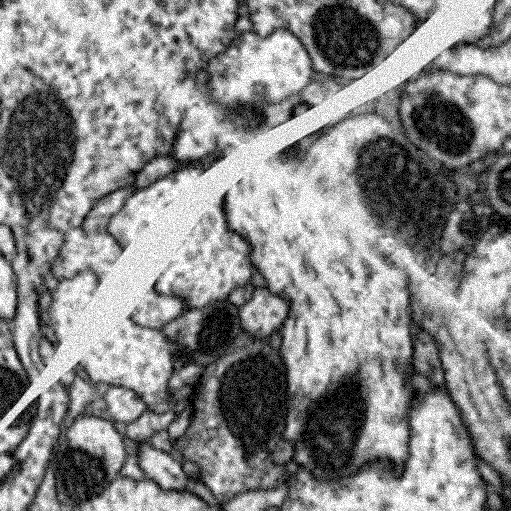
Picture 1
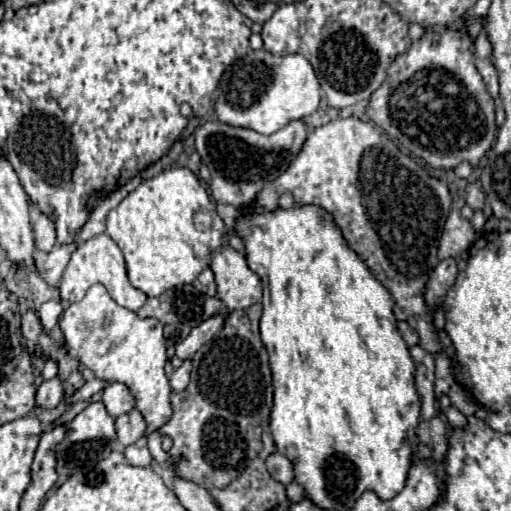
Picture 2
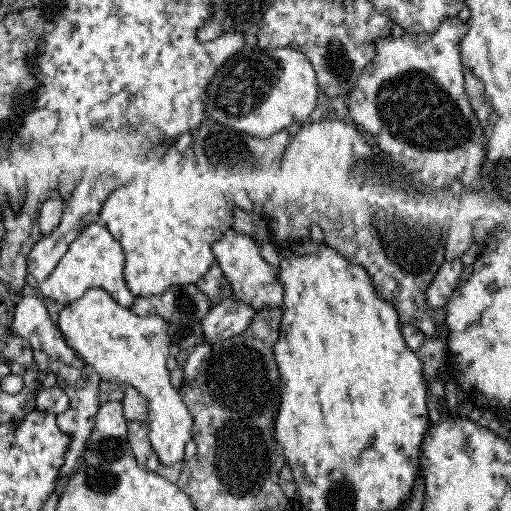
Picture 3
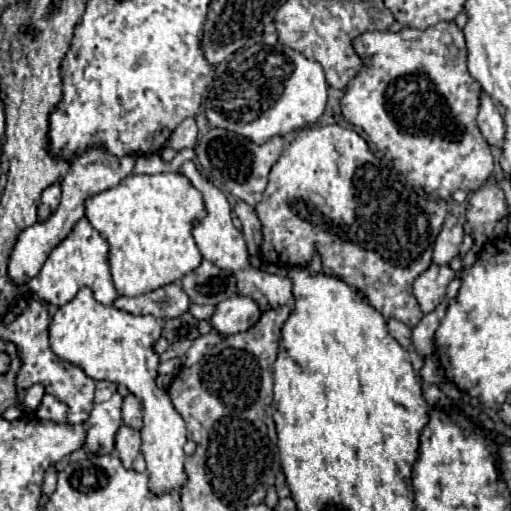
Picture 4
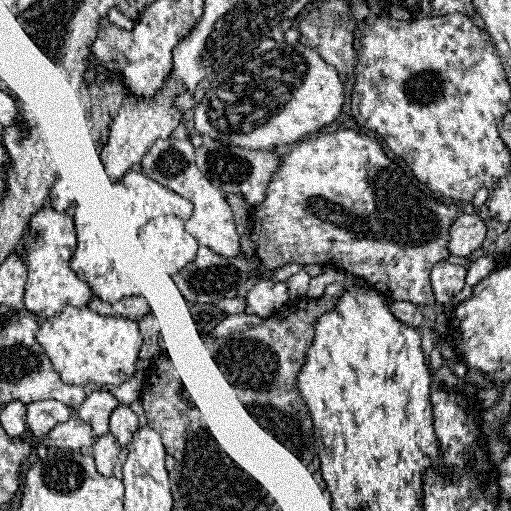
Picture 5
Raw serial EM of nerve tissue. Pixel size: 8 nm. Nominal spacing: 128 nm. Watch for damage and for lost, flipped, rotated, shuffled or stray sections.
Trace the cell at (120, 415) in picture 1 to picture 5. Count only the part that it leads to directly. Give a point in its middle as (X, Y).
(125, 421)

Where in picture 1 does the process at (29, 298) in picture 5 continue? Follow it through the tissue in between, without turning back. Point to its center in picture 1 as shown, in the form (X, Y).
(90, 250)

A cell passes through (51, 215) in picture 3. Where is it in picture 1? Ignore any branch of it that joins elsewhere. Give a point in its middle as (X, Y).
(5, 237)

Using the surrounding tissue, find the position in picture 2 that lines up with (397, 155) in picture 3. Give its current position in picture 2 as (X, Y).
(404, 152)

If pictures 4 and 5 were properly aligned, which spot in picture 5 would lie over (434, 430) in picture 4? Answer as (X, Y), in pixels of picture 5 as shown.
(437, 415)

